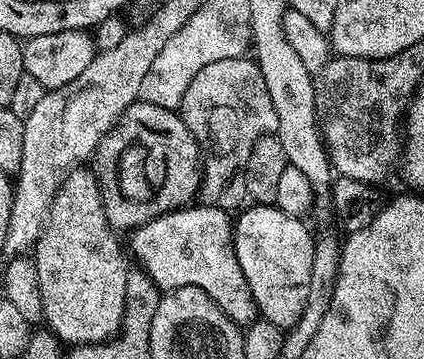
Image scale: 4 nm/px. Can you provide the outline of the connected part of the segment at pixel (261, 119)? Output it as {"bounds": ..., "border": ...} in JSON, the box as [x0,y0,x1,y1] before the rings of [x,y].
{"bounds":[180,56,278,212],"border":[[[241,56],[205,65],[196,76],[192,77],[192,82],[184,92],[180,113],[198,145],[201,201],[227,212],[237,211],[248,198],[246,169],[248,156],[252,156],[252,144],[256,144],[260,136],[268,136],[278,129],[276,108],[272,105],[272,96],[268,96],[268,84],[264,84],[264,76],[260,76],[257,62],[253,57]]]}

